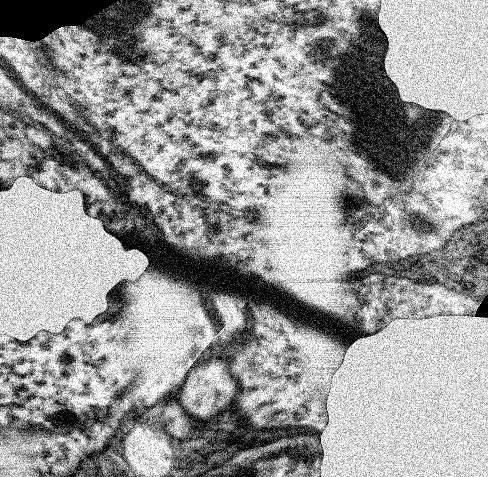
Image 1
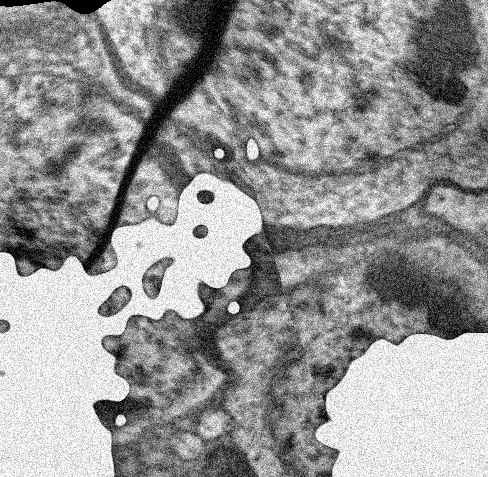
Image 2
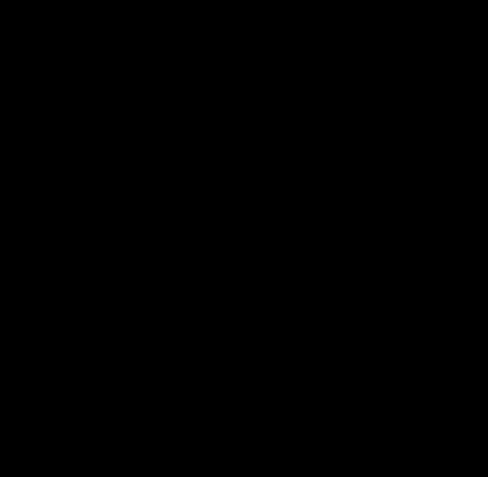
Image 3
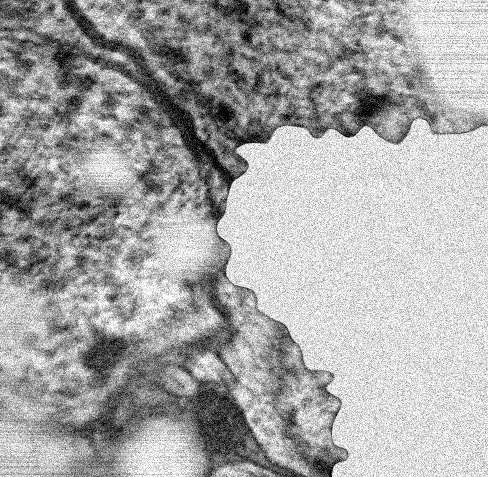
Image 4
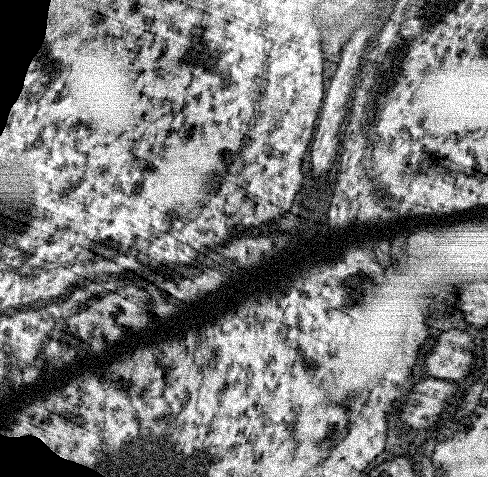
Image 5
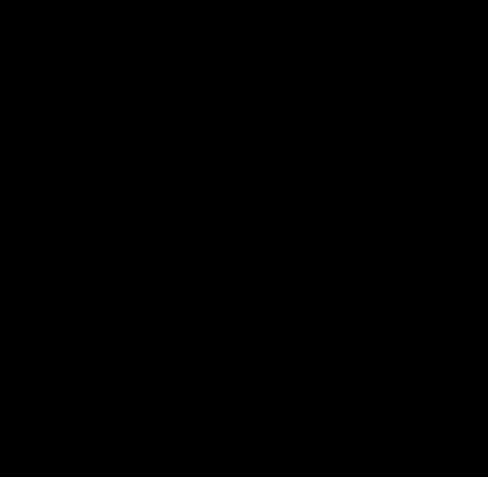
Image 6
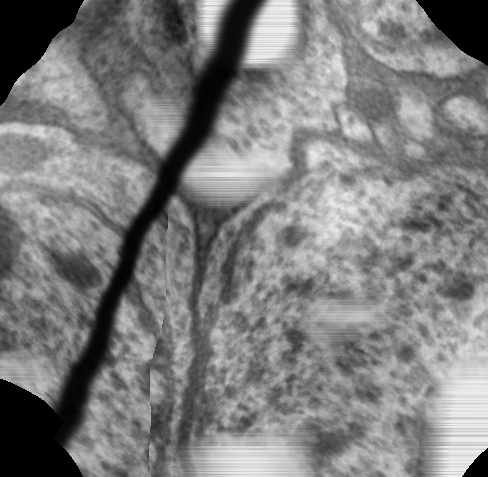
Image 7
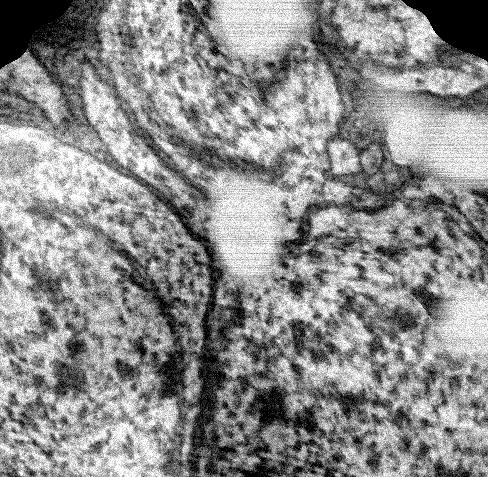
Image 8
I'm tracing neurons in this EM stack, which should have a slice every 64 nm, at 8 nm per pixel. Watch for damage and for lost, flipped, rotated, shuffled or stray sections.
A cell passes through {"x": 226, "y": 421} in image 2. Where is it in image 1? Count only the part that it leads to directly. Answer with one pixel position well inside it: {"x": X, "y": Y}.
{"x": 210, "y": 393}

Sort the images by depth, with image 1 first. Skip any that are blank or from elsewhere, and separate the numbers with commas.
1, 8, 7, 5, 4, 2

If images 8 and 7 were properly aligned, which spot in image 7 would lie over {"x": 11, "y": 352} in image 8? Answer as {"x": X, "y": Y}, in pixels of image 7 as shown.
{"x": 44, "y": 335}

